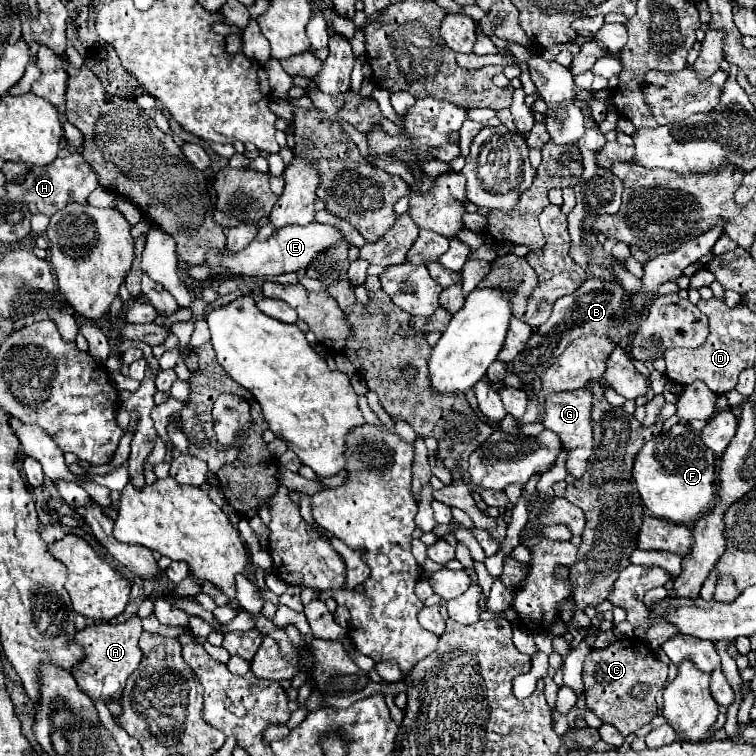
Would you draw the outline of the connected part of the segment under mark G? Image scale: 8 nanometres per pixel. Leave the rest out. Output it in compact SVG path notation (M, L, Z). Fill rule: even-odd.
M579 388L573 392L559 392L559 394L549 394L545 400L545 428L553 430L559 434L559 438L565 442L565 448L569 450L567 458L567 470L579 478L585 472L587 458L591 456L593 450L593 434L591 434L591 404L593 404L593 394L589 388Z

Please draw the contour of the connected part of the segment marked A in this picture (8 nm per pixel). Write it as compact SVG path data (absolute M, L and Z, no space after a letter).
M133 616L125 622L103 622L103 624L95 624L95 626L87 626L83 630L79 630L75 634L77 642L87 650L85 658L79 666L73 668L73 678L77 680L79 688L91 698L91 700L103 700L103 702L111 702L111 700L119 700L123 690L125 690L125 682L127 678L137 670L143 652L139 648L139 636L141 636L143 628L141 628L141 618Z

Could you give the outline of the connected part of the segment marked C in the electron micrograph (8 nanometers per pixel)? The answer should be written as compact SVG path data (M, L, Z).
M623 638L611 642L603 650L591 650L583 664L583 684L587 706L603 720L613 724L623 736L637 732L655 714L655 696L667 680L667 664L639 638Z

